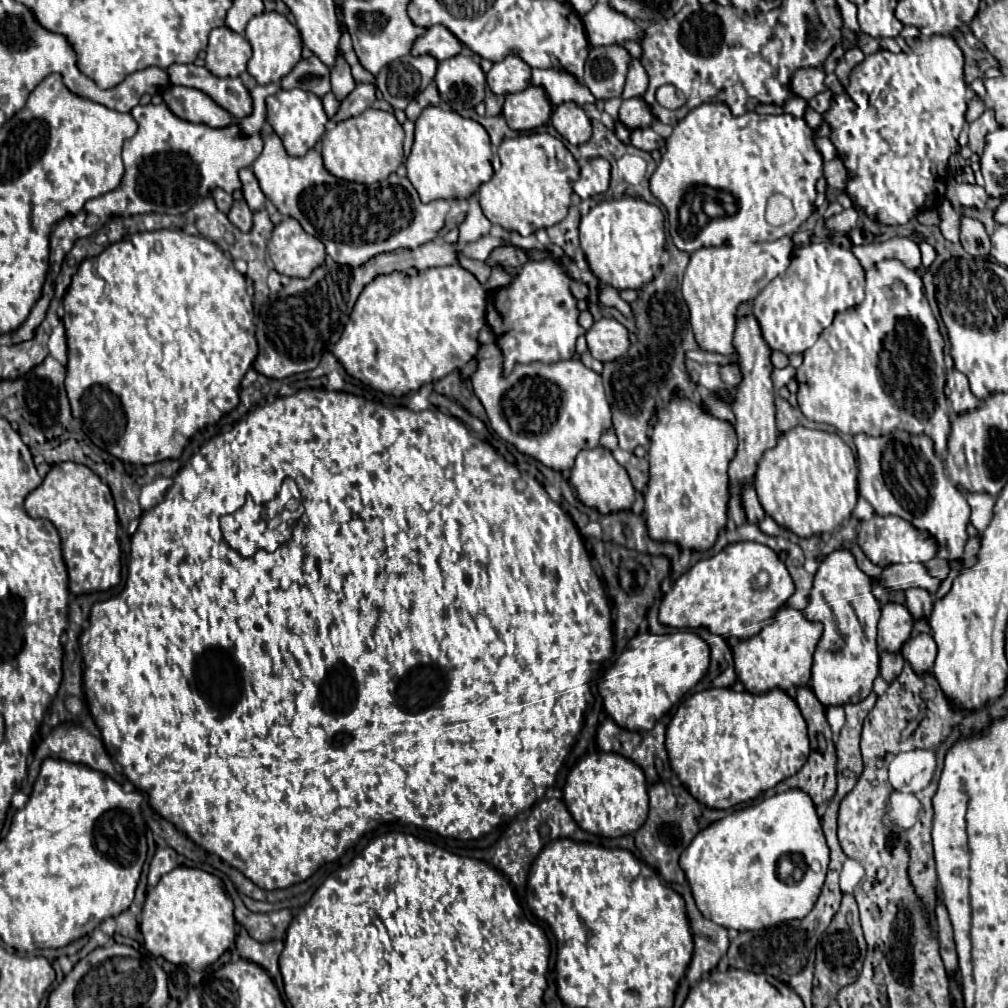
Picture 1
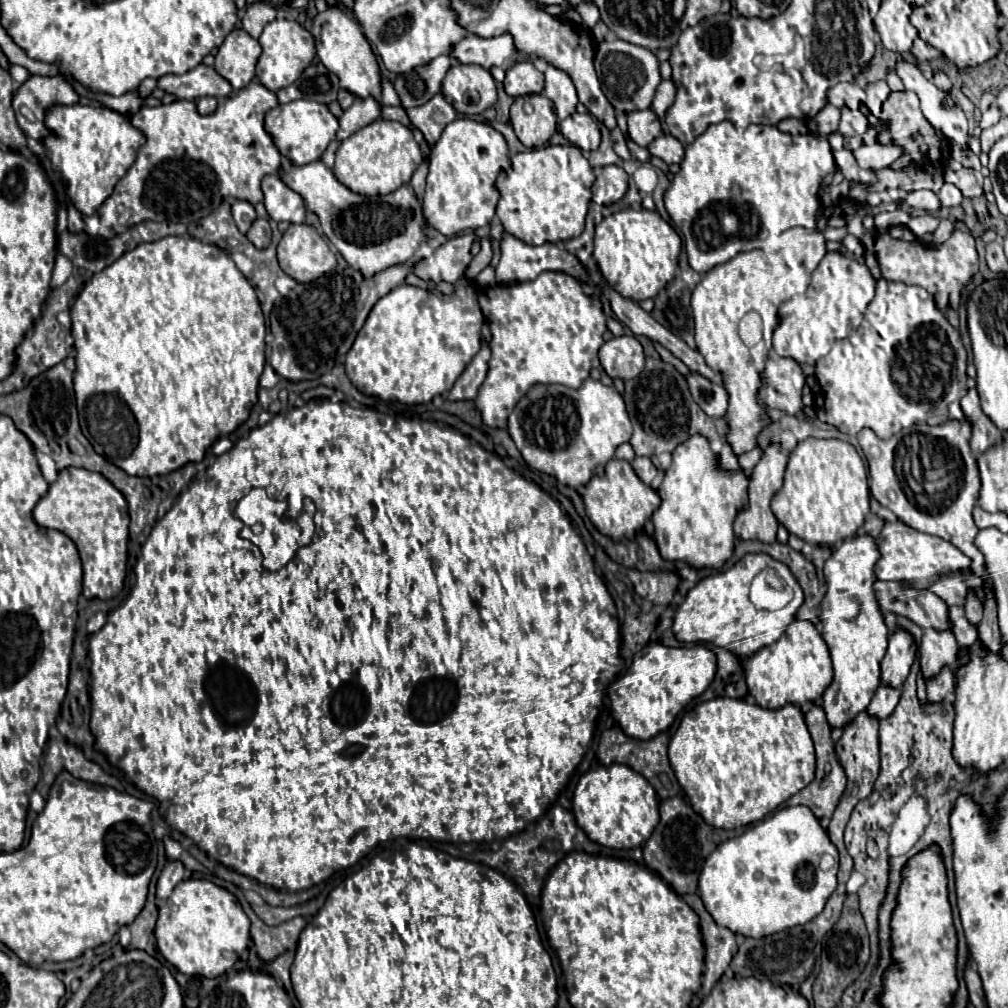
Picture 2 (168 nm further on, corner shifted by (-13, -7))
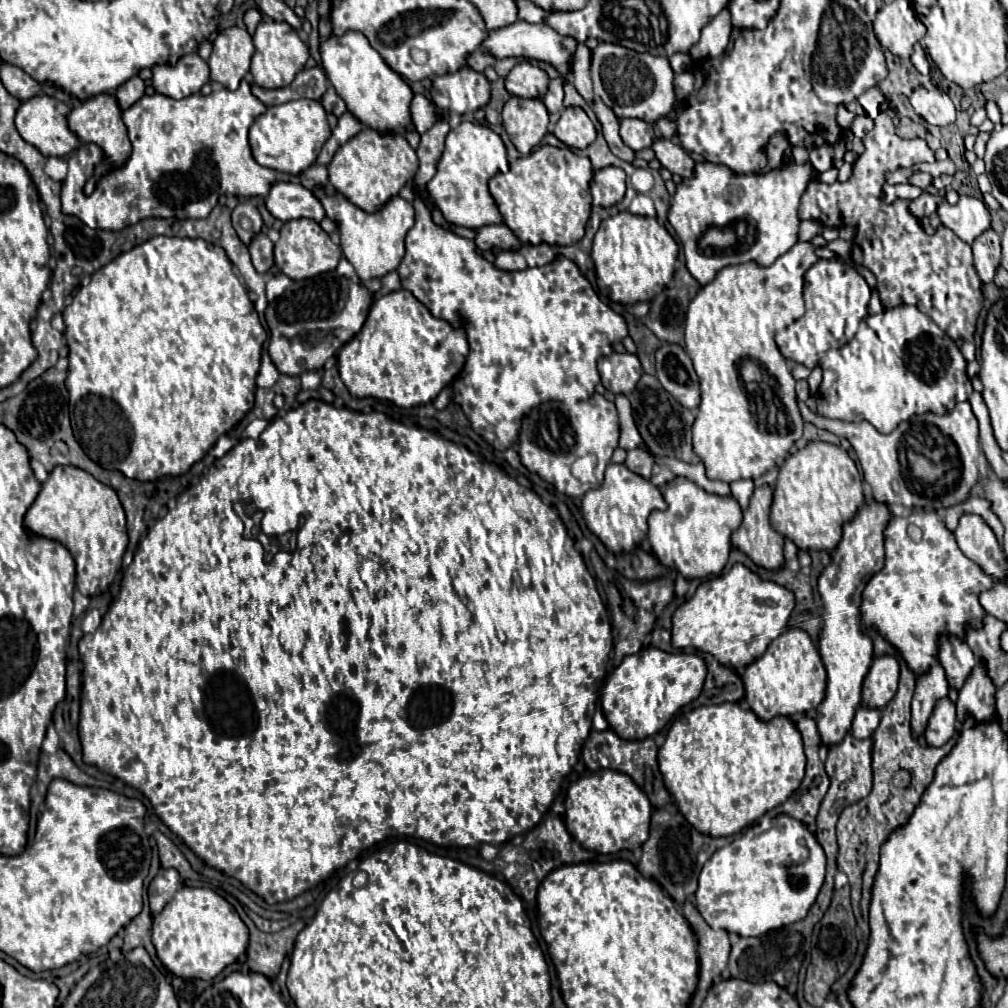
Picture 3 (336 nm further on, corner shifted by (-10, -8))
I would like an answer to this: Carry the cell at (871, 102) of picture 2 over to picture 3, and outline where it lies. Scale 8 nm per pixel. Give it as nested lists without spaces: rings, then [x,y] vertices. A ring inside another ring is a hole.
[[[884,103],[880,106],[879,115],[873,120],[874,130],[864,140],[866,150],[854,162],[852,176],[846,182],[824,184],[812,180],[808,184],[808,190],[800,198],[800,220],[816,220],[824,226],[840,228],[842,216],[846,226],[856,228],[850,258],[854,264],[874,272],[884,308],[912,304],[932,318],[952,340],[970,340],[984,306],[982,280],[976,274],[970,244],[956,238],[956,234],[942,224],[934,234],[926,234],[920,220],[908,210],[908,200],[896,200],[892,204],[882,200],[886,172],[916,162],[934,162],[934,152],[924,140],[904,140],[894,132],[887,108]]]

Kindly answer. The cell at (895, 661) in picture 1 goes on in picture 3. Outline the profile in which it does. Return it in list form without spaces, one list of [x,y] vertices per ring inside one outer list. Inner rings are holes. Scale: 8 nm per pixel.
[[[860,706],[856,710],[856,716],[854,716],[854,722],[852,722],[850,734],[854,738],[870,738],[872,732],[878,728],[878,724],[880,724],[880,710]]]

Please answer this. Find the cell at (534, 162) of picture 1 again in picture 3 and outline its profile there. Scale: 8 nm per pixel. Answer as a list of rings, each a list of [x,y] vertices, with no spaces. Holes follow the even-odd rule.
[[[540,146],[528,156],[514,160],[508,174],[496,174],[490,180],[490,192],[504,216],[504,224],[520,242],[572,246],[584,236],[590,218],[590,180],[592,164],[586,156],[578,156],[570,148]]]

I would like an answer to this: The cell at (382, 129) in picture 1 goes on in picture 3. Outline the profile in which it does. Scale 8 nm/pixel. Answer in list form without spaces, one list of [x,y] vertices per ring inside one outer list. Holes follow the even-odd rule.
[[[362,128],[334,154],[332,162],[328,164],[330,186],[364,212],[376,212],[390,198],[398,196],[400,188],[414,178],[416,170],[418,170],[416,152],[402,134],[382,136],[372,128]]]

